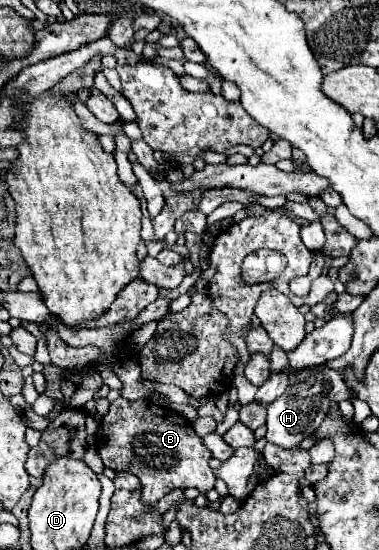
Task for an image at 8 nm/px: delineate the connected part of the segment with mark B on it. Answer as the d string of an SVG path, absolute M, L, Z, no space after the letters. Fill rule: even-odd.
M116 398L110 402L108 414L100 420L96 432L96 448L106 468L114 472L132 472L142 482L144 504L152 506L172 488L198 488L202 494L214 488L214 474L208 466L210 450L194 432L192 422L178 412L154 406L148 400Z

